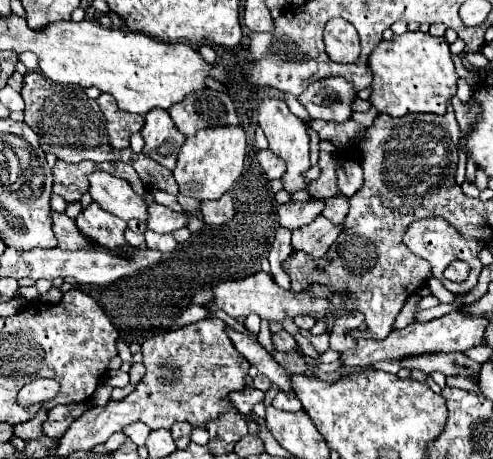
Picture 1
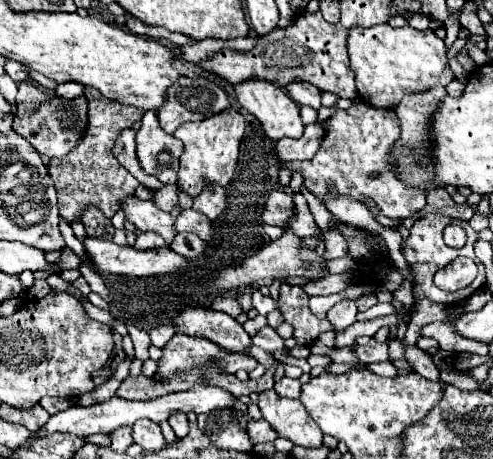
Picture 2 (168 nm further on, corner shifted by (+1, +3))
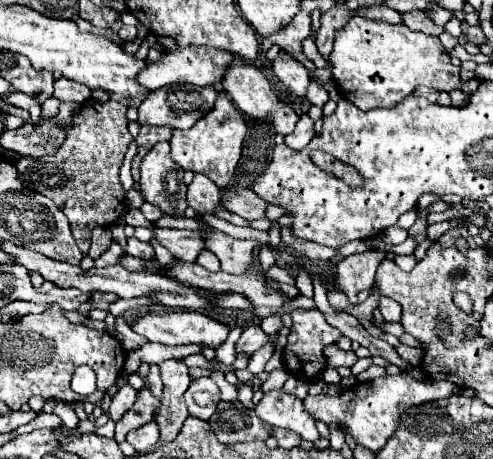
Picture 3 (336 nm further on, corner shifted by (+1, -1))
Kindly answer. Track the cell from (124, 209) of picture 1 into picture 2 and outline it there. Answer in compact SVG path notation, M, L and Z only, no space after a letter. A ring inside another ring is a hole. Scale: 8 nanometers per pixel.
M126 197L120 201L120 211L124 211L126 221L134 223L140 231L156 231L166 239L166 243L176 235L174 217L160 211L152 199L142 201L138 197Z

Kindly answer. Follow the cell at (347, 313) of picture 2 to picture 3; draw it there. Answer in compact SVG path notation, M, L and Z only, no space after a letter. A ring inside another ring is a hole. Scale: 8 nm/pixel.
M328 289L328 301L330 301L332 307L338 309L338 311L342 311L342 309L346 309L346 307L350 305L348 297L346 297L342 291L338 291L338 289Z

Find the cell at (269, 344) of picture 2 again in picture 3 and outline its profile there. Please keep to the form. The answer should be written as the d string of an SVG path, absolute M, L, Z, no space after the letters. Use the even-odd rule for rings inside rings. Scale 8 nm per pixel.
M252 325L252 327L246 327L240 335L240 339L236 341L236 353L248 353L252 355L254 351L258 351L264 343L268 341L268 335L258 327L258 325Z

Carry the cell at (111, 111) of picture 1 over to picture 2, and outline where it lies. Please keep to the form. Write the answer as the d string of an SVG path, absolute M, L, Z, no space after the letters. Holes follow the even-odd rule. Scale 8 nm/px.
M86 89L84 95L90 103L88 131L86 131L84 139L66 157L52 159L48 165L48 171L50 171L56 191L58 191L60 215L68 223L72 223L76 217L80 217L82 209L88 203L98 205L102 209L102 213L112 219L114 213L118 211L118 197L134 195L136 187L140 185L137 179L116 161L116 157L112 155L110 149L114 147L114 141L118 139L118 135L124 129L130 129L136 121L142 119L144 111L138 107L124 107L116 101L110 101L96 89Z

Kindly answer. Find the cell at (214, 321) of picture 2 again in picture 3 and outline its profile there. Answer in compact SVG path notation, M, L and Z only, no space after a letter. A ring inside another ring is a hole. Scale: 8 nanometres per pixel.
M174 311L166 315L146 313L134 319L130 327L154 343L162 343L162 345L204 343L214 349L222 345L230 333L226 325L202 313L188 313L188 311Z

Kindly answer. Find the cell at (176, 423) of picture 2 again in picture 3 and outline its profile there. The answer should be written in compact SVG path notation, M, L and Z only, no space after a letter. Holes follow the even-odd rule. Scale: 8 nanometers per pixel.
M168 359L158 367L160 367L164 391L162 391L162 405L154 415L154 423L160 429L160 439L166 443L166 441L174 441L178 429L188 417L184 393L190 385L190 377L188 377L188 367L184 365L182 359Z

